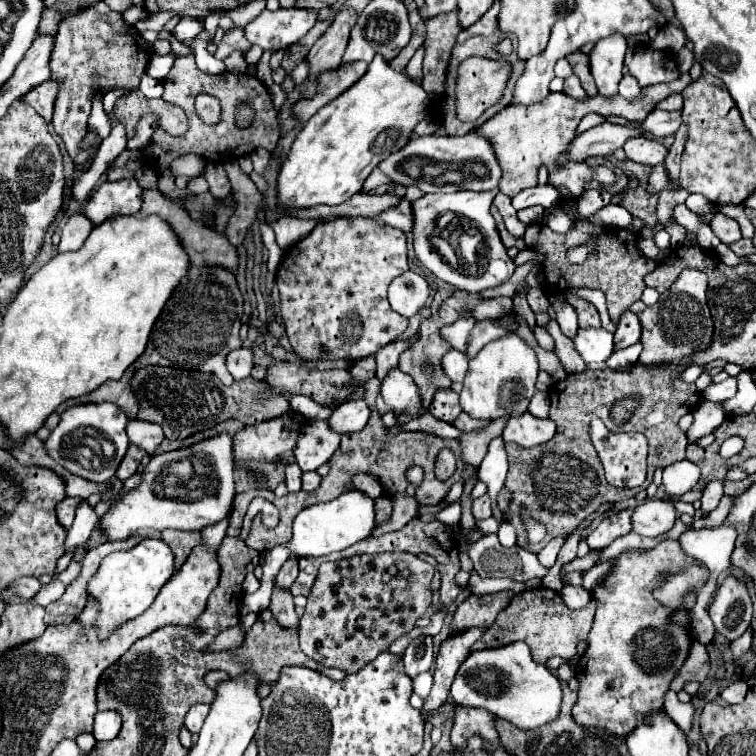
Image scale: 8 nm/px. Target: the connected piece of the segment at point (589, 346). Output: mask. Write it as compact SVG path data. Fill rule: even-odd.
M579 328L573 344L587 364L603 364L613 354L613 334L603 328Z

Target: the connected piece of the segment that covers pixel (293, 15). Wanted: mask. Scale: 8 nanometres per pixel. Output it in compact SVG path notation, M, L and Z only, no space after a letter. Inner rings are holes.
M279 8L277 12L271 10L263 10L253 22L249 22L245 26L245 38L251 44L261 46L263 50L285 50L287 46L291 46L291 42L301 40L317 22L317 14L319 10L311 10L311 8Z

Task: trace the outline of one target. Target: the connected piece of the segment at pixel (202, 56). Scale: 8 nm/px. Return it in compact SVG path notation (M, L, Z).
M192 40L188 46L193 49L196 64L201 71L211 75L218 75L226 71L223 61L220 61L220 68L218 68L219 60L207 51L207 42Z

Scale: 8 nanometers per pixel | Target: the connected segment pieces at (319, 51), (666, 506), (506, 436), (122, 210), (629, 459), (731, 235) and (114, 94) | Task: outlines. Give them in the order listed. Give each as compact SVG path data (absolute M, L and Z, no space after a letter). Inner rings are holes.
M353 10L341 12L335 22L327 28L327 32L315 42L315 46L305 56L305 60L309 62L309 74L317 78L319 74L337 70L341 66L341 56L347 48L347 38L351 26L355 24L355 18L357 14Z
M647 500L645 504L637 506L631 514L633 532L641 536L663 536L673 528L675 512L669 500Z
M529 412L511 416L503 430L503 442L515 442L523 448L539 446L555 434L555 424L549 418L535 418Z
M133 178L105 182L91 192L81 214L87 216L95 226L115 216L135 216L141 206L141 192L143 188Z
M595 418L591 420L591 442L597 450L597 456L601 458L601 464L605 468L605 478L611 486L617 488L637 488L645 482L647 475L647 456L648 441L647 438L638 432L619 432L619 434L611 434L605 424Z
M715 214L715 218L711 220L711 230L713 230L713 234L721 240L721 242L725 242L725 244L733 244L733 242L737 242L739 238L741 238L741 230L739 230L739 224L735 222L735 220L731 220L731 218L727 218L725 214Z
M116 89L116 90L111 90L107 92L104 97L103 97L103 108L107 113L111 113L113 111L115 102L117 99L119 99L121 96L129 93L130 90L126 89Z

